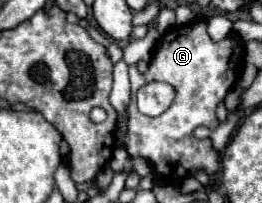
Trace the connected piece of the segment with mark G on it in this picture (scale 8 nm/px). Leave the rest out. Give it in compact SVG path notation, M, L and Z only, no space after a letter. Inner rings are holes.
M197 19L189 25L177 25L169 29L155 51L145 73L139 73L135 65L129 67L131 79L131 103L127 107L129 113L129 129L127 129L127 153L129 157L143 157L151 163L153 171L159 175L161 183L177 185L183 179L195 175L197 171L205 171L213 175L219 169L219 151L211 147L211 139L197 139L193 131L199 125L215 129L217 121L217 105L225 99L231 85L237 81L239 67L245 65L245 49L243 43L231 35L221 41L213 41L207 33L207 19ZM149 81L165 81L173 85L175 99L171 107L159 117L147 117L137 111L135 93L141 85Z

